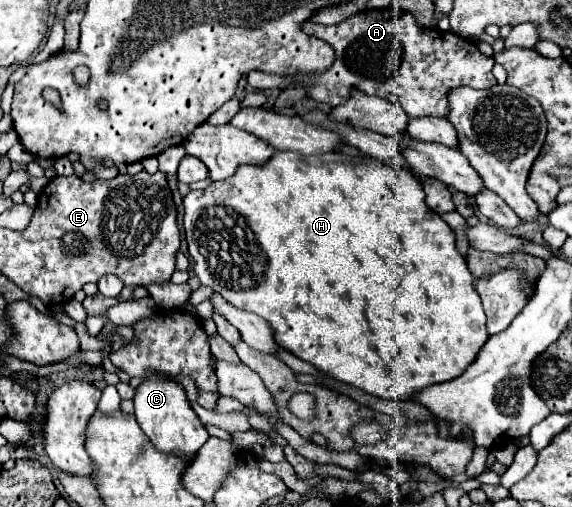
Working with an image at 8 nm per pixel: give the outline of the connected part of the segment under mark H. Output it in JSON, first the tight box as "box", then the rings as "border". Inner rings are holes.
{"box":[184,150,488,400],"border":[[[290,150],[274,152],[272,158],[262,166],[244,164],[226,180],[212,182],[204,190],[190,190],[184,196],[184,232],[186,232],[188,252],[194,260],[194,272],[200,284],[210,286],[226,300],[232,300],[232,304],[236,304],[238,308],[244,308],[264,318],[272,328],[278,346],[314,364],[326,376],[352,384],[368,394],[380,398],[392,398],[392,400],[408,400],[420,388],[448,382],[464,372],[464,368],[476,358],[476,352],[488,338],[482,302],[474,288],[474,278],[466,266],[466,258],[456,250],[452,228],[426,206],[422,184],[412,172],[404,168],[392,168],[380,162],[378,158],[346,156],[342,152],[326,152],[314,158],[304,158]],[[222,208],[226,210],[230,224],[220,226],[222,230],[212,232],[210,226],[206,226],[206,214],[208,218],[214,218]]]}

